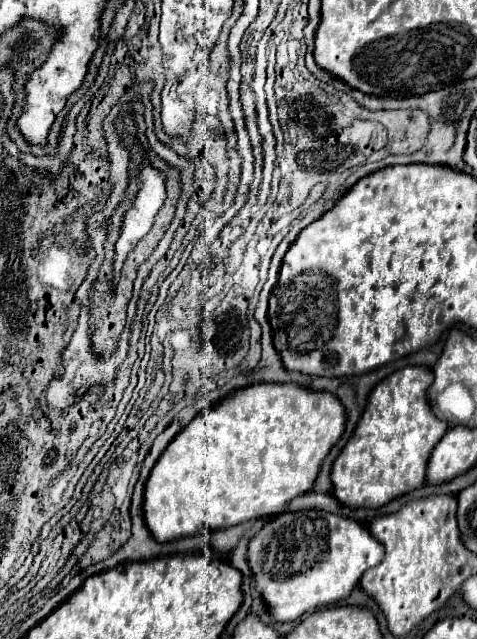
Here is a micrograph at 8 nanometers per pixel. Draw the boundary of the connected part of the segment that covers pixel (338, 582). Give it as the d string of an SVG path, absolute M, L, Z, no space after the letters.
M297 511L281 513L251 539L249 543L249 567L253 569L255 585L267 603L267 611L275 621L297 621L305 613L313 613L319 607L333 605L347 599L351 591L359 585L361 575L377 567L383 561L385 547L371 535L371 531L355 519L339 517L327 511Z

